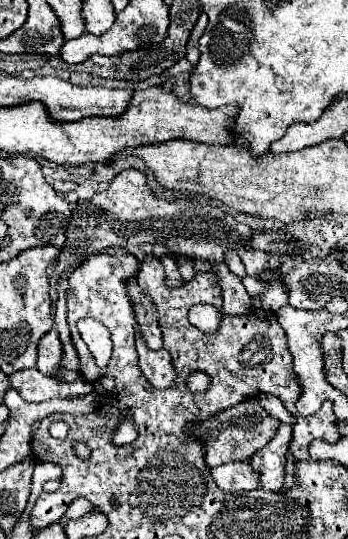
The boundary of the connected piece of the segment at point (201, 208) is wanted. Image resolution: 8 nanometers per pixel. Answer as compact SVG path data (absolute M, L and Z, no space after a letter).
M122 170L118 176L114 176L114 180L110 182L110 188L104 190L104 192L98 192L94 194L90 200L86 202L76 202L72 204L72 218L68 222L68 228L66 228L66 242L56 258L56 266L54 266L54 272L50 276L50 286L52 290L58 290L58 280L60 280L60 274L70 274L72 272L72 266L78 266L74 264L74 260L78 262L84 262L90 254L96 254L96 252L102 252L110 246L126 246L126 248L132 248L132 246L140 246L140 244L146 244L146 242L158 242L158 244L164 244L168 246L170 254L176 256L176 258L190 258L190 260L204 260L204 262L210 262L214 266L214 272L218 274L218 284L222 288L222 300L224 300L224 314L246 314L252 310L250 306L250 296L246 294L246 288L242 286L242 280L238 276L234 276L226 262L224 262L224 256L228 250L240 250L244 248L244 260L268 260L270 254L268 252L262 252L262 250L254 250L254 248L248 248L248 242L250 242L250 236L254 232L246 232L246 230L240 230L240 224L242 222L242 214L236 214L234 210L226 208L224 204L220 202L214 202L210 198L206 198L204 194L198 194L194 192L194 188L188 188L188 190L178 190L176 192L176 200L168 202L168 200L162 200L162 198L156 198L150 190L150 186L146 184L146 176L138 170Z

